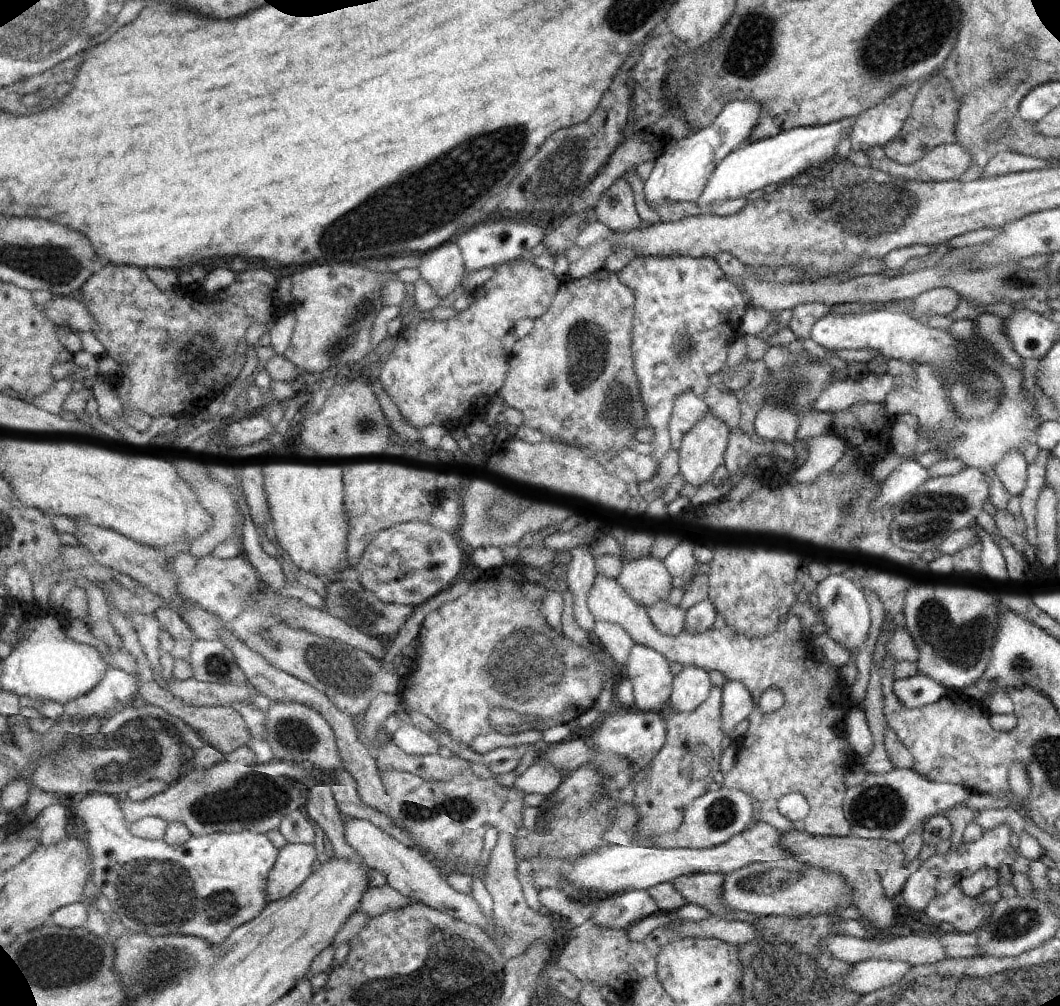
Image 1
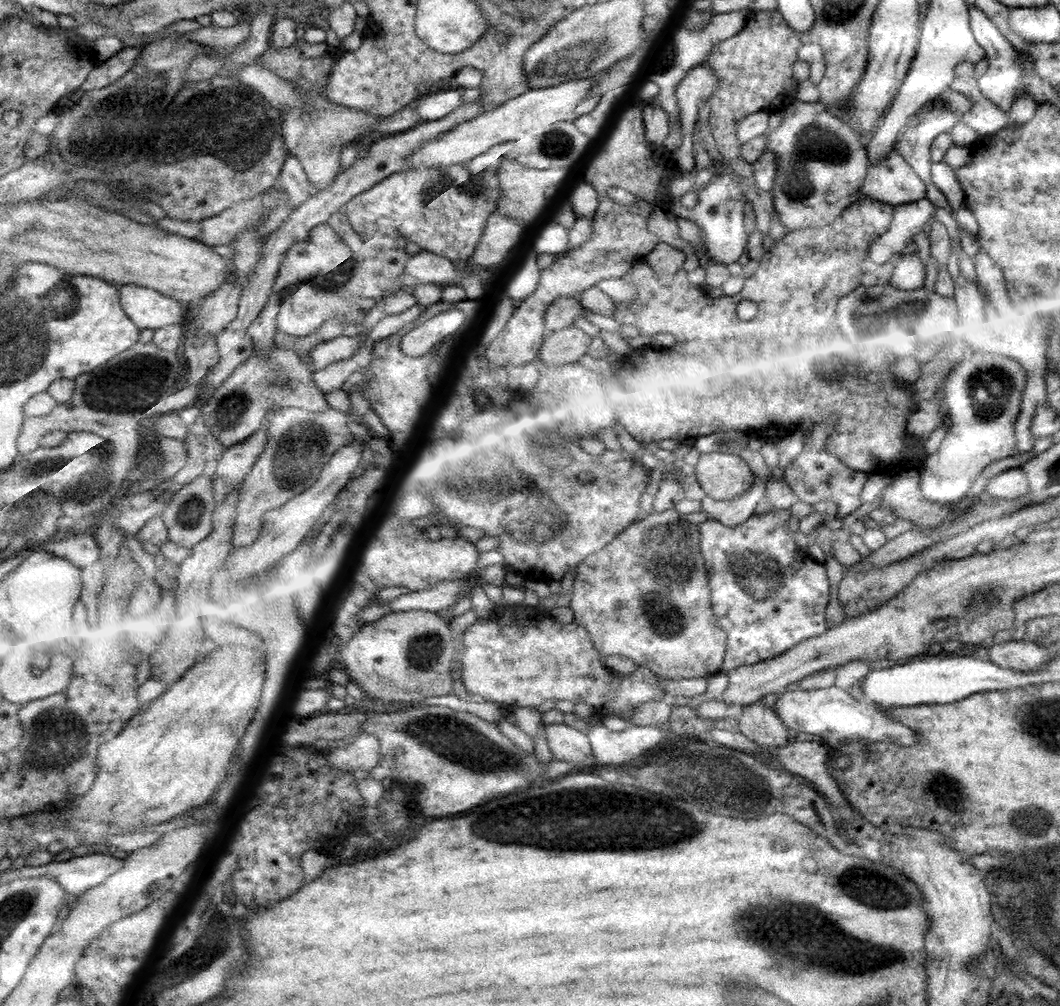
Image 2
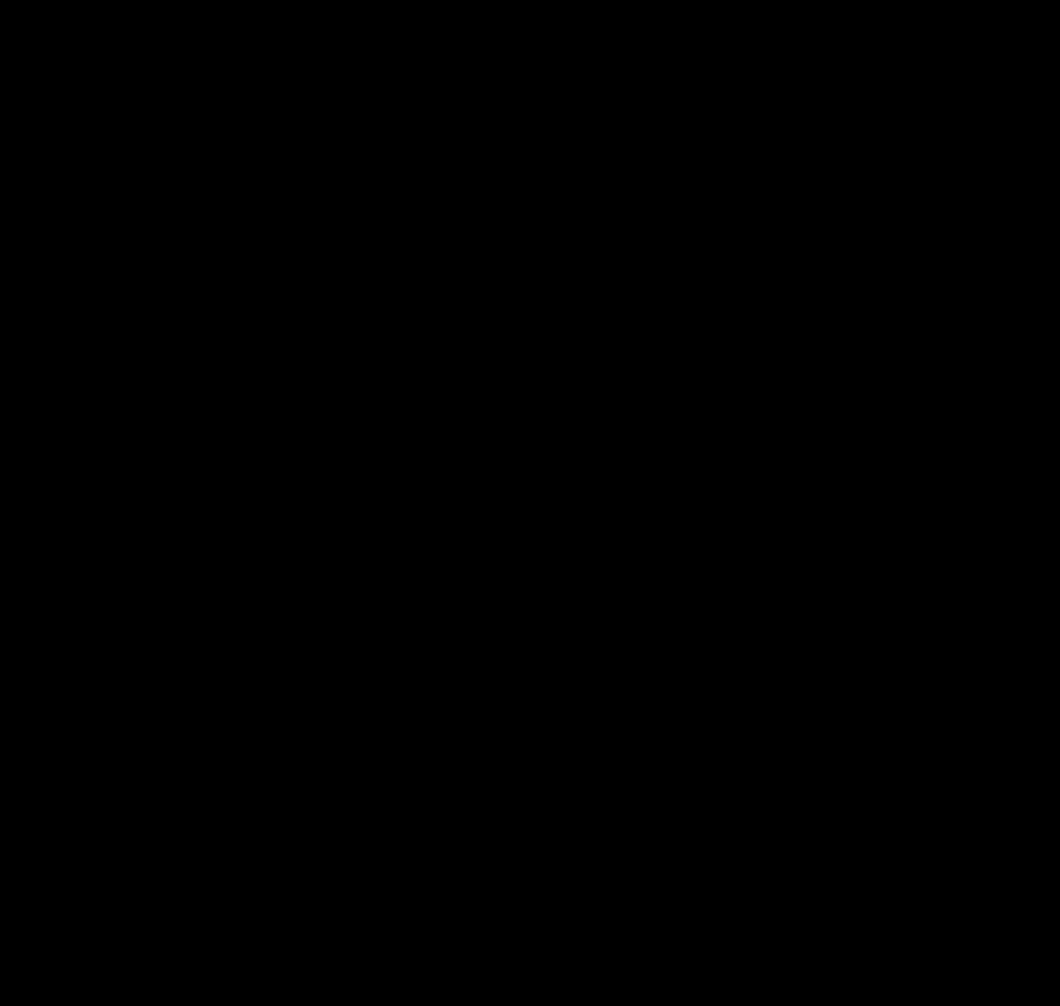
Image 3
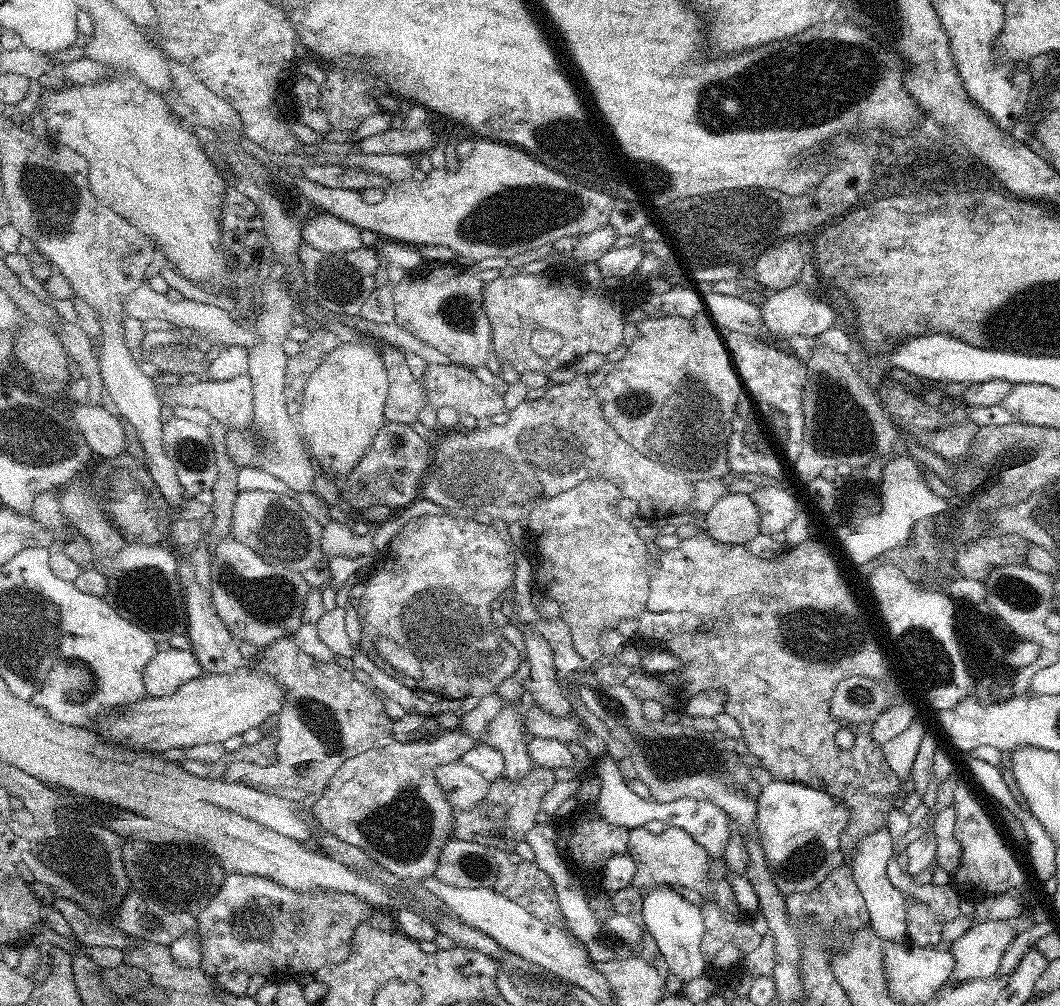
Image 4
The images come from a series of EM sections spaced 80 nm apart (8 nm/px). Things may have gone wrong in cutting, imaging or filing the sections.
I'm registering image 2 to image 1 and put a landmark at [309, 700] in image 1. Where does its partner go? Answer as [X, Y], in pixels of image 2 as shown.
[254, 443]

